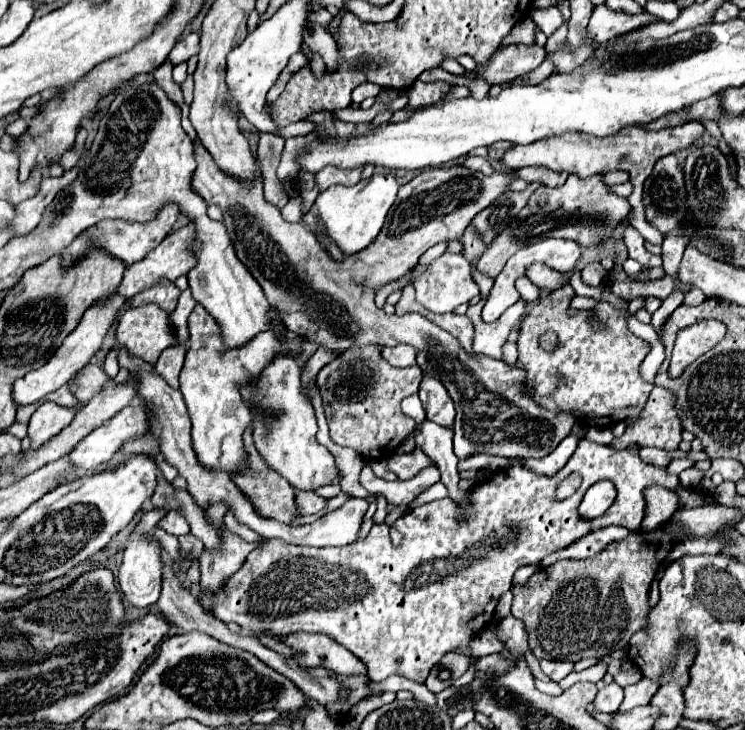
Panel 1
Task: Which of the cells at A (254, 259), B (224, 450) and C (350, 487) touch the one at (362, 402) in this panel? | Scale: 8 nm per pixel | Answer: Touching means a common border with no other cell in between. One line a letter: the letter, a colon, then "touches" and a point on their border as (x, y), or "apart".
A: touches (359, 345)
B: apart
C: touches (328, 426)

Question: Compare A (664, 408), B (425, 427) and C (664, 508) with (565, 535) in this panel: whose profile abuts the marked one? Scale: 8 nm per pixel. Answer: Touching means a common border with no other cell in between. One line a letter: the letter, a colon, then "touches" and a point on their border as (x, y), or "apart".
A: touches (616, 448)
B: touches (459, 502)
C: touches (646, 500)

